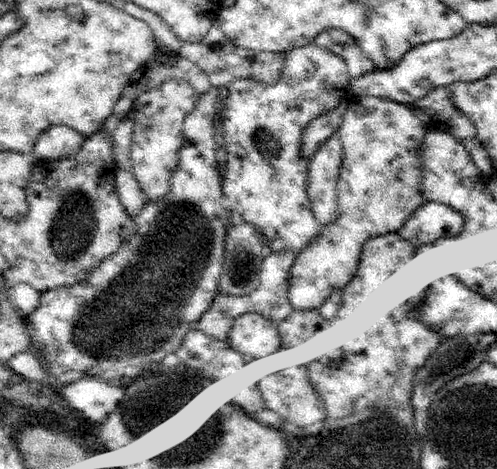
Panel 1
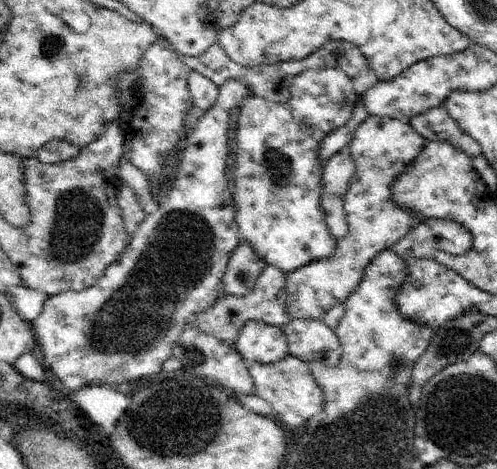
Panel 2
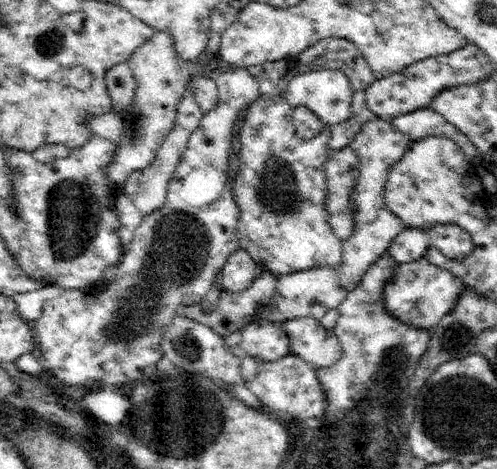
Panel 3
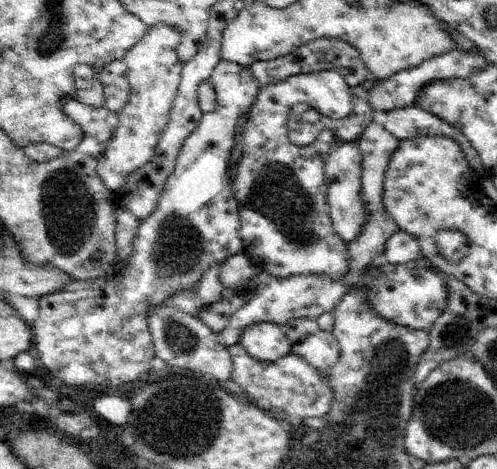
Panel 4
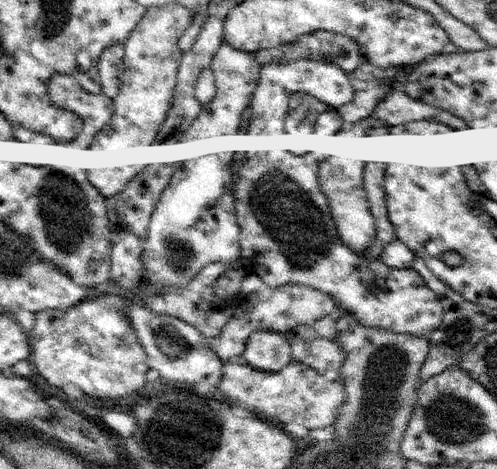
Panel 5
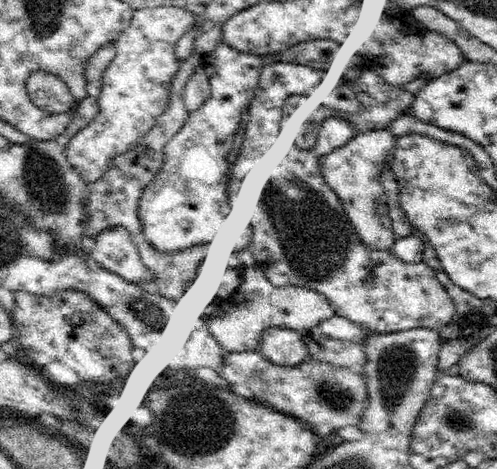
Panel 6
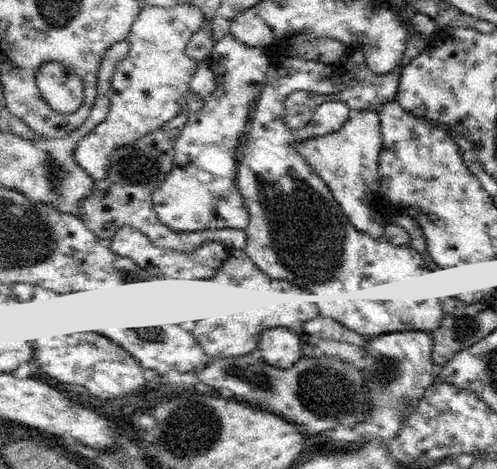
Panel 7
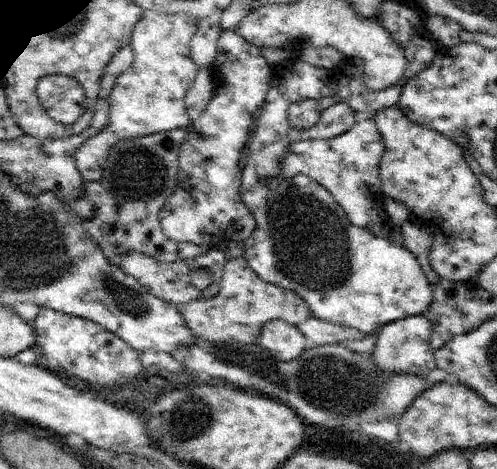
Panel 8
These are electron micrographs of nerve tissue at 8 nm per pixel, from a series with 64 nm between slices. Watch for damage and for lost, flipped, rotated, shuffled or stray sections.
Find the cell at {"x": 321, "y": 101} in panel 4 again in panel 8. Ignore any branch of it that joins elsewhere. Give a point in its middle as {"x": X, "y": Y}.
{"x": 302, "y": 242}

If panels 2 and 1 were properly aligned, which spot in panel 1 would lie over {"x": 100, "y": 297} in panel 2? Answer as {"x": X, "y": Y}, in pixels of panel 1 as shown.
{"x": 98, "y": 292}

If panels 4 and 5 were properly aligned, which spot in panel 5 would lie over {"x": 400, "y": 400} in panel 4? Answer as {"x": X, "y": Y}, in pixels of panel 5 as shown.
{"x": 400, "y": 407}

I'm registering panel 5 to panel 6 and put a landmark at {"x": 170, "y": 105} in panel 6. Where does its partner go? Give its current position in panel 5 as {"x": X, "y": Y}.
{"x": 179, "y": 101}

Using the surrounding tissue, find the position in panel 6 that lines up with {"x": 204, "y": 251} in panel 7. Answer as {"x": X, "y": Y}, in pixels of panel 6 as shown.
{"x": 197, "y": 263}

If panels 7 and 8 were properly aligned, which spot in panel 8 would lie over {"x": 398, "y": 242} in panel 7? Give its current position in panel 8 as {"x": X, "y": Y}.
{"x": 399, "y": 247}

